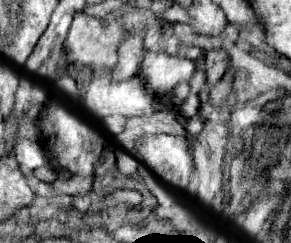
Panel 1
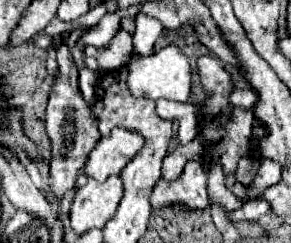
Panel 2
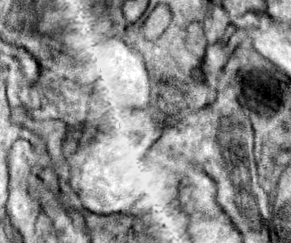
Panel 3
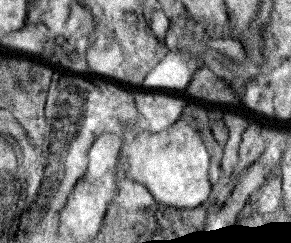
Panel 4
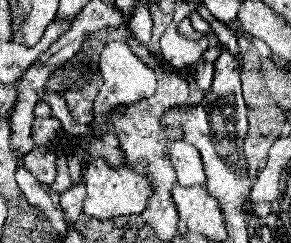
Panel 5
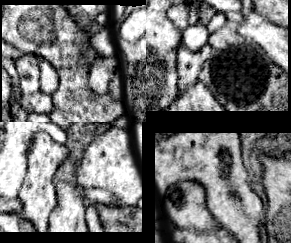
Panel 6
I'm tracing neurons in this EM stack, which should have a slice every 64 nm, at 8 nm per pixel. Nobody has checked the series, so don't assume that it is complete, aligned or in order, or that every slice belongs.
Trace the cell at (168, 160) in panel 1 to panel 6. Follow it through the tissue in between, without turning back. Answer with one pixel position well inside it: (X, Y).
(186, 211)

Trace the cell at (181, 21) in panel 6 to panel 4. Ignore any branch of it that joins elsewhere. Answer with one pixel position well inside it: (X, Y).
(106, 56)

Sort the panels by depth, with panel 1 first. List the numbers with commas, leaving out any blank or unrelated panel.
1, 2, 5, 4, 3, 6

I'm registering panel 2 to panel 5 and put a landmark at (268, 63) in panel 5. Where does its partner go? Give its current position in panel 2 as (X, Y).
(22, 63)

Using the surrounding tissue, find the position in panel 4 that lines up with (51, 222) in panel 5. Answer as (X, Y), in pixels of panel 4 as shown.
(242, 206)

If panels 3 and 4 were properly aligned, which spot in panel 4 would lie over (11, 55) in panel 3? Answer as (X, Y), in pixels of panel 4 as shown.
(271, 81)

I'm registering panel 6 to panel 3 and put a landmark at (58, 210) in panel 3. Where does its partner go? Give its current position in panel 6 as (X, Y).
(72, 203)

